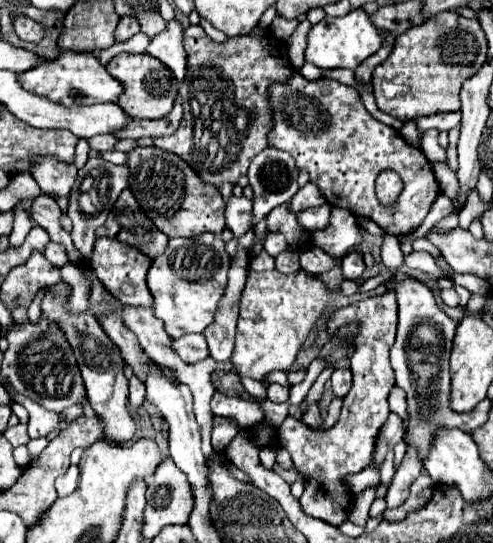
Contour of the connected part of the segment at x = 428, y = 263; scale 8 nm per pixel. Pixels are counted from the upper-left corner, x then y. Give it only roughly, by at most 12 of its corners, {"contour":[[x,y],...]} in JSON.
{"contour":[[413,251],[403,265],[439,277],[435,259],[425,251]]}

